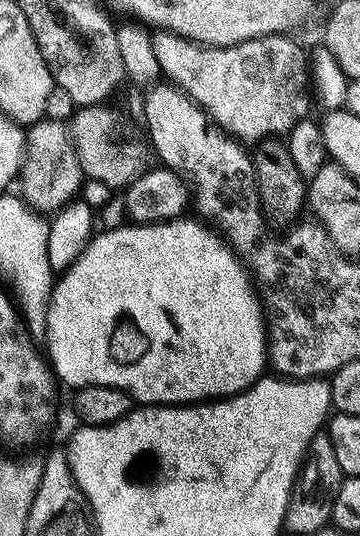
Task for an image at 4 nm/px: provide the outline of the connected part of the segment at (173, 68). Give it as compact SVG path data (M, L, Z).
M162 29L153 31L151 36L159 71L175 87L191 96L222 131L243 145L253 145L269 136L285 137L296 122L307 119L309 112L306 111L310 104L312 108L312 76L308 71L308 52L296 41L289 40L289 35L261 36L259 40L245 40L239 43L242 52L202 52L206 45L195 44L193 40L182 44L185 38Z

